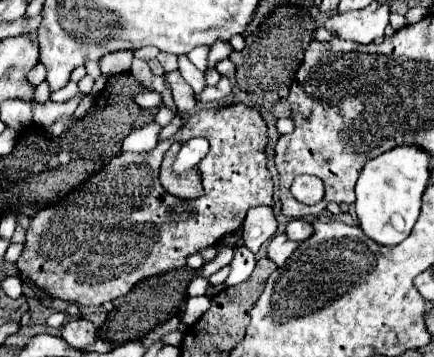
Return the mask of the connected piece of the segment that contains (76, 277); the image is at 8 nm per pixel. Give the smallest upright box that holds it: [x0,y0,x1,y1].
[16,102,274,306]

